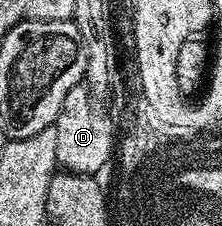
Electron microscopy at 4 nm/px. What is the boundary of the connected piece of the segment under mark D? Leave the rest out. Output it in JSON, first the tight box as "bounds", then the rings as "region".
{"bounds":[55,82,115,176],"region":[[[84,82],[77,83],[75,89],[63,97],[63,106],[59,108],[55,129],[55,157],[58,168],[74,175],[96,176],[115,155],[115,133],[113,123],[97,108],[98,100],[89,92]]]}

